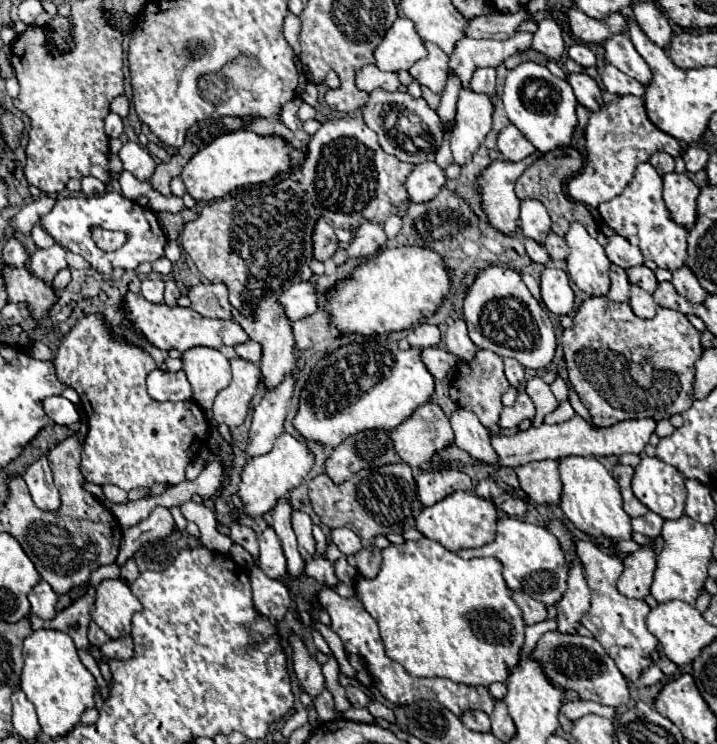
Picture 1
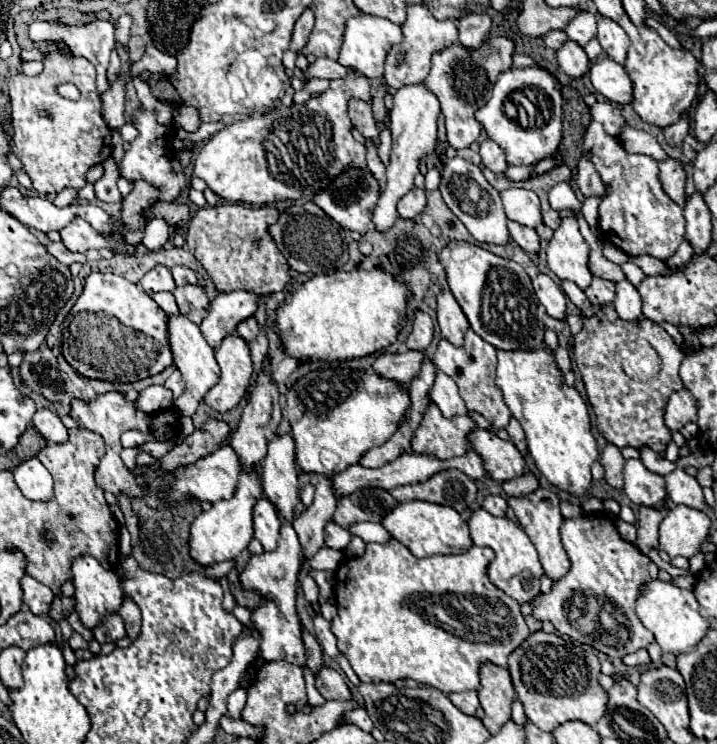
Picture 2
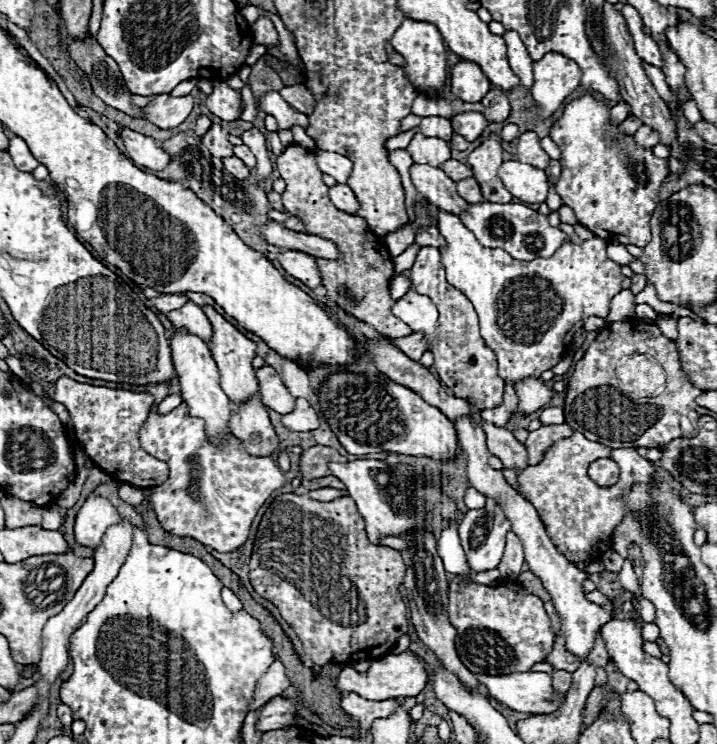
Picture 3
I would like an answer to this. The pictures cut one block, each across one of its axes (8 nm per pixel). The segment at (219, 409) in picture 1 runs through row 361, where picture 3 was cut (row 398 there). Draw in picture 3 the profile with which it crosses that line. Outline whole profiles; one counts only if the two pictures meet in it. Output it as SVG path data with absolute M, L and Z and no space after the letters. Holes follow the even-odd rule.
M202 306L202 310L214 328L214 336L210 340L210 350L216 360L216 366L220 370L220 386L234 404L242 404L254 392L258 392L258 380L254 376L256 370L252 368L252 358L256 356L256 344L252 340L248 340L242 332L238 332L230 322L226 322L212 306Z

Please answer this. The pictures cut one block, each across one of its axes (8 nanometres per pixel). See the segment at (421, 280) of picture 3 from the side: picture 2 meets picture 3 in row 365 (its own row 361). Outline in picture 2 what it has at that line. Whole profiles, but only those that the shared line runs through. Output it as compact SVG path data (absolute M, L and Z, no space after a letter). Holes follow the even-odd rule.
M474 330L466 332L462 346L454 346L446 338L442 338L438 342L438 348L436 348L436 354L434 354L434 364L436 364L438 370L442 370L450 378L454 378L454 382L460 388L460 396L462 396L462 400L464 400L464 404L466 404L468 410L482 414L498 430L504 430L508 426L512 414L510 414L508 406L504 404L500 390L494 384L496 348L492 344L486 344L486 340L482 340Z

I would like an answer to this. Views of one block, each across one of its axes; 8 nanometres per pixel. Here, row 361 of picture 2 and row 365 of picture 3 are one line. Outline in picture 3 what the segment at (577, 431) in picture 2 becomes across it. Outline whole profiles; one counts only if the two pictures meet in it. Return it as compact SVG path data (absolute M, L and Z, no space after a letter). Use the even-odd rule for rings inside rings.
M428 204L432 218L440 230L440 236L446 240L446 246L440 248L442 266L446 270L446 280L462 290L466 298L474 304L480 318L480 334L488 348L494 350L498 358L498 374L506 382L518 382L526 376L540 376L544 370L554 368L566 348L570 346L574 334L584 326L584 320L590 316L608 316L610 300L622 290L624 276L620 274L620 264L608 260L604 240L592 238L588 244L564 244L550 258L536 258L530 262L514 260L508 252L482 246L474 234L460 222L458 216L438 210L434 204Z

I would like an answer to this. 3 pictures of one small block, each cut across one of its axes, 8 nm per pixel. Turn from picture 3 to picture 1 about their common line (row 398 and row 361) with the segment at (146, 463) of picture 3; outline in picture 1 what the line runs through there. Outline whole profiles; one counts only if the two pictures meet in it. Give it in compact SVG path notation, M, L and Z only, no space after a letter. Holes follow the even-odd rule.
M88 314L64 336L54 358L58 378L72 386L88 418L88 436L80 472L94 484L116 484L122 490L186 480L186 466L206 446L210 422L194 400L158 402L146 392L146 376L156 368L140 346L116 336L102 314Z

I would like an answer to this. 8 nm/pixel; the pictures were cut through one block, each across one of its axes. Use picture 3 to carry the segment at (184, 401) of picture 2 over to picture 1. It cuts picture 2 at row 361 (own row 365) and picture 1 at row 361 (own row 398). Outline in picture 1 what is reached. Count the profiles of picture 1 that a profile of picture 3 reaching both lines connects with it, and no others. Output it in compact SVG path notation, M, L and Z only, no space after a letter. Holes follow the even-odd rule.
M190 348L182 354L182 368L192 386L194 400L210 410L214 396L230 384L230 362L216 348Z

